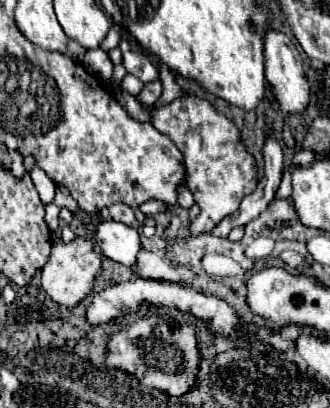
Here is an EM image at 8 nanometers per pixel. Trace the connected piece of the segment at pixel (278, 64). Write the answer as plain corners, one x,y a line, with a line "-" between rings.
268,28
264,34
264,58
266,58
266,80
272,86
272,94
280,108
290,114
290,112
302,112
306,104
310,102
310,86
304,74
304,64
302,64
302,54
300,50
292,44
292,40
274,28

